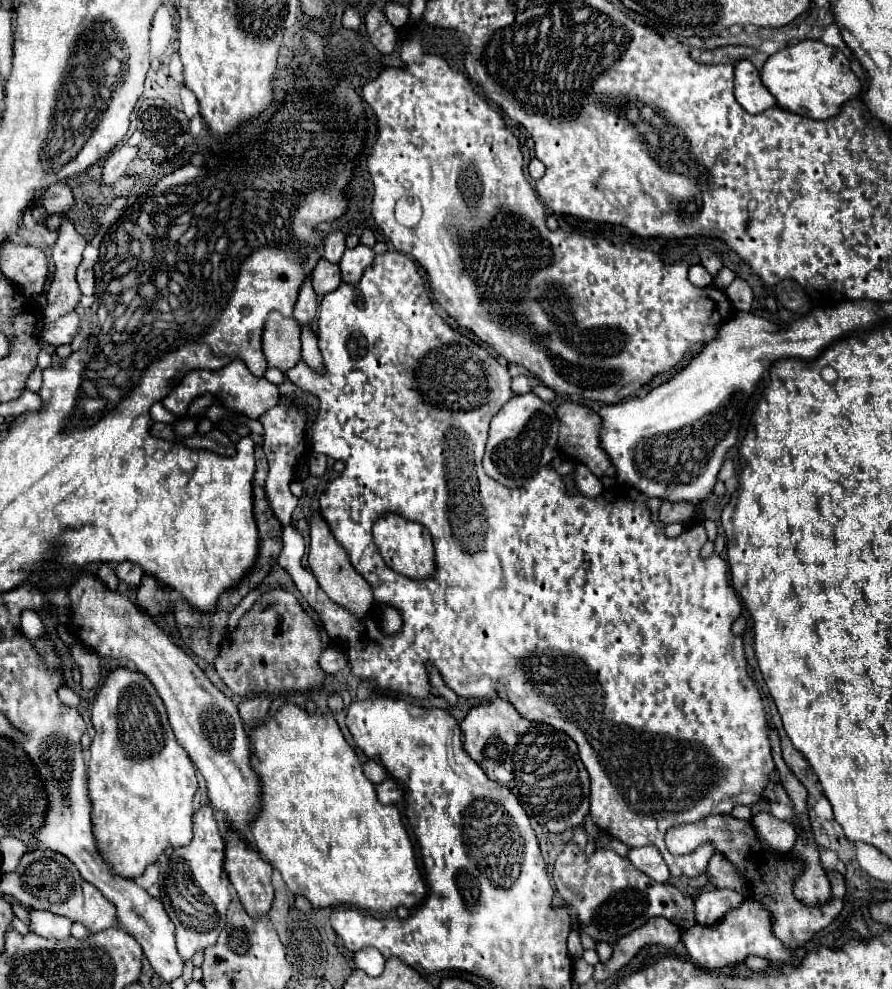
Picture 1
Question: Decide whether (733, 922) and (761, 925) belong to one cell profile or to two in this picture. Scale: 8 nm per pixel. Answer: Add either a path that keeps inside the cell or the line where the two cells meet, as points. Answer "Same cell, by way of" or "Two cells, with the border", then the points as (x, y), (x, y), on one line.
Same cell, by way of (747, 918)

